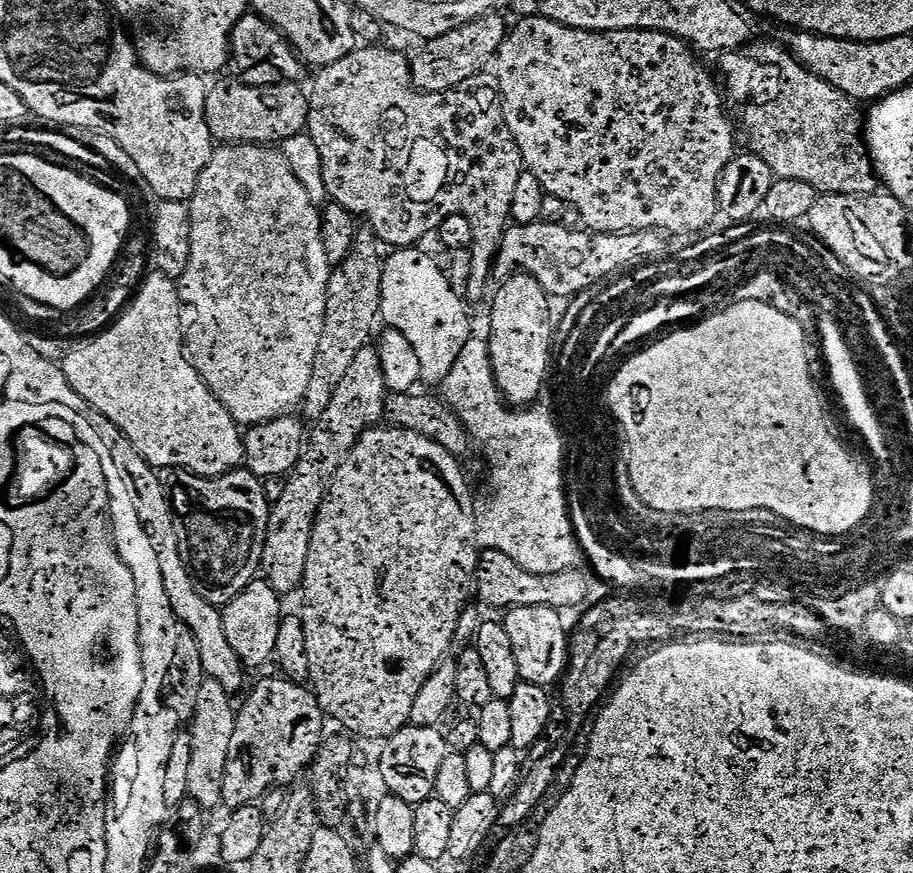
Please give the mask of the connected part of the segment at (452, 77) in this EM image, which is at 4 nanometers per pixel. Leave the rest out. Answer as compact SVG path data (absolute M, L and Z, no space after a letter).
M500 14L484 16L480 20L470 22L450 34L429 43L424 56L418 54L411 57L414 85L422 92L442 93L455 91L463 87L468 80L482 71L501 48L506 36L505 17Z

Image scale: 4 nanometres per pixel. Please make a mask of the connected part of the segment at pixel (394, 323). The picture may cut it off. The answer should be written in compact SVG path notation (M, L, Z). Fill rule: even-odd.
M416 246L397 249L391 254L393 255L383 263L381 319L387 327L400 331L416 351L422 364L423 383L441 385L459 361L463 348L467 346L474 329L473 323L470 324L470 316L463 300L432 255Z

